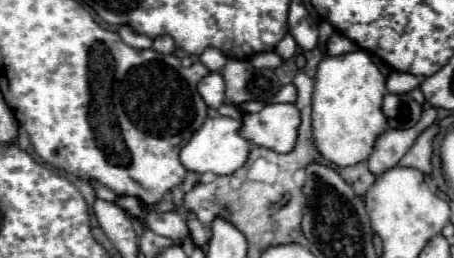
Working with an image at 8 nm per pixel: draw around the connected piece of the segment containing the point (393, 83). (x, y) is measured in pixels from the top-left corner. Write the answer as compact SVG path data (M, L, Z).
M391 71L389 77L387 77L387 89L391 93L409 93L411 89L419 87L421 79L417 75L411 75L411 73L399 73L399 71Z

